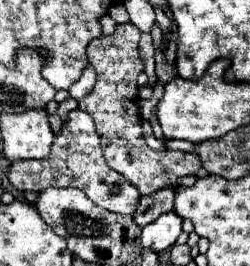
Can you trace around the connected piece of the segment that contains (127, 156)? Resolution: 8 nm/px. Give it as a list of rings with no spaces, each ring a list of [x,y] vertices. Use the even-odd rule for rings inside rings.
[[[133,23],[117,25],[117,29],[107,37],[97,37],[87,47],[87,59],[97,71],[97,83],[93,91],[79,101],[79,109],[89,113],[95,121],[97,133],[101,135],[101,147],[107,165],[121,173],[129,183],[133,183],[141,195],[151,195],[165,187],[179,187],[179,181],[187,175],[195,175],[203,163],[199,163],[197,153],[185,151],[155,151],[151,149],[141,133],[139,115],[139,87],[137,75],[143,71],[143,61],[139,59],[139,35],[141,31]]]

